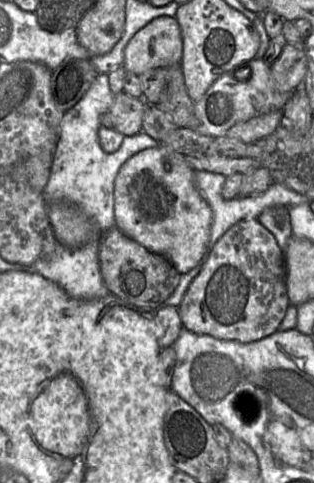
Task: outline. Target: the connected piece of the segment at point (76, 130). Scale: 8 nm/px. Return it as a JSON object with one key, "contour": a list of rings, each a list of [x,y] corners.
{"contour":[[[99,73],[84,96],[69,110],[64,112],[61,133],[53,156],[50,175],[44,188],[46,202],[68,202],[89,217],[100,234],[115,227],[114,181],[120,167],[134,154],[159,145],[159,142],[140,131],[133,136],[125,136],[120,148],[106,153],[100,146],[99,118],[109,110],[113,102],[108,74]]]}

